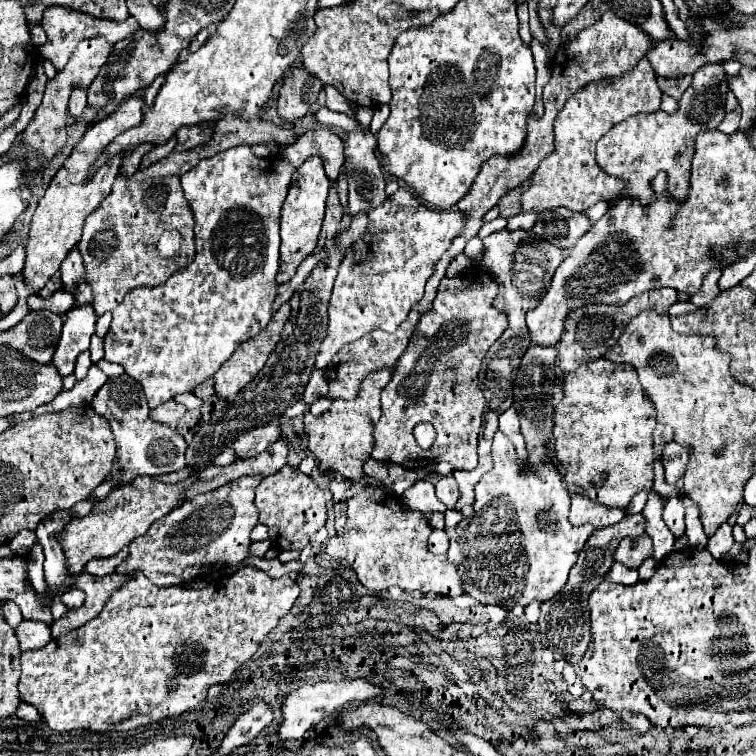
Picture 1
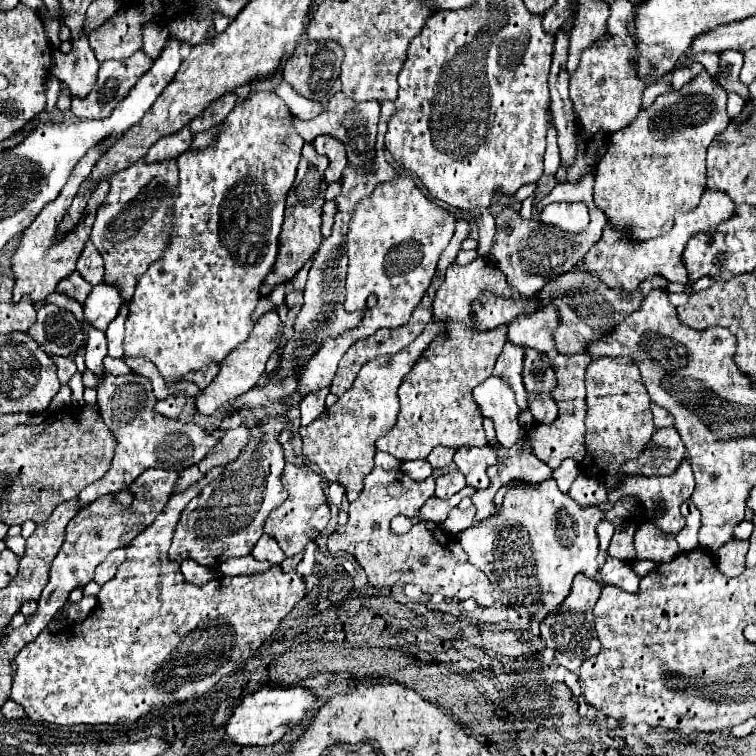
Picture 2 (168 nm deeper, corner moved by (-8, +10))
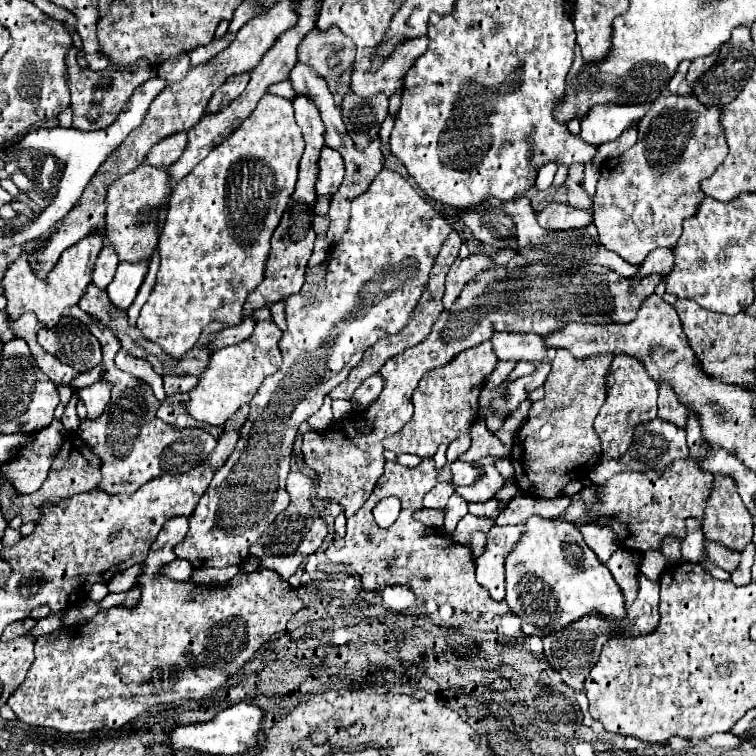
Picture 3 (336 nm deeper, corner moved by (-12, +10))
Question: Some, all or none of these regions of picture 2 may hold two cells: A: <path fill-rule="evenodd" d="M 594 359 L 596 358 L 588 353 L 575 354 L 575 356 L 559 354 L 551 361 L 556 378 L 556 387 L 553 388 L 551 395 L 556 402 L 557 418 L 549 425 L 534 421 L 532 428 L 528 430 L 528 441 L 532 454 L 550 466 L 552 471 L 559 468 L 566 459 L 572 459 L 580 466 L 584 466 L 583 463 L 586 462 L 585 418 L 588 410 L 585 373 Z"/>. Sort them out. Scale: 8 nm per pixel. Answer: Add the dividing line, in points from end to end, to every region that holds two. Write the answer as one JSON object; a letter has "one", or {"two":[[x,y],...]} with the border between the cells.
{"A":"one"}

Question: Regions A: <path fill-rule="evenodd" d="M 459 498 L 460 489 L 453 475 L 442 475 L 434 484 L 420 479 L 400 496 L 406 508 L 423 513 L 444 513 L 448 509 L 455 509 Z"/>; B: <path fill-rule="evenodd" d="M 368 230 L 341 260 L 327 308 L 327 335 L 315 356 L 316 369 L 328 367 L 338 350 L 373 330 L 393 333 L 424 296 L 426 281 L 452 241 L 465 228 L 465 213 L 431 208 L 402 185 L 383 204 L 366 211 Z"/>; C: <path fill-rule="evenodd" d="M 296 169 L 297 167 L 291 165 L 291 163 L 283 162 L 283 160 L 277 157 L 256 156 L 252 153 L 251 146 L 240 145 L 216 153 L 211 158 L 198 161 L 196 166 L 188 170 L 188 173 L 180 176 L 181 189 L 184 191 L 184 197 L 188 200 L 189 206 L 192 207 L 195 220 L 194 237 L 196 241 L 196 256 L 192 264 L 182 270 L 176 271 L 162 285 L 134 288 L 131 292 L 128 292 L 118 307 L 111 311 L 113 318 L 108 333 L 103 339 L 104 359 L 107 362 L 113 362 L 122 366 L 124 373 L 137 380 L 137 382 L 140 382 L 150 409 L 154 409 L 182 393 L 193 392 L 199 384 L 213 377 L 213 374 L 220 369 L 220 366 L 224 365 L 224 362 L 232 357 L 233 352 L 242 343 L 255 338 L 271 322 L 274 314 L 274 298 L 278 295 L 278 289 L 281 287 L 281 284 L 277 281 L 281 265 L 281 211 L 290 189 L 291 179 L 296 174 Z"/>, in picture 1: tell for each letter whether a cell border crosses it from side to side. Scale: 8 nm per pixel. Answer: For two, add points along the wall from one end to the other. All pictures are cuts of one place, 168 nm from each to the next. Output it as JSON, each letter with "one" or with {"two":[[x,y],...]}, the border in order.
{"A":{"two":[[435,483],[435,495],[449,508]]},"B":"one","C":"one"}

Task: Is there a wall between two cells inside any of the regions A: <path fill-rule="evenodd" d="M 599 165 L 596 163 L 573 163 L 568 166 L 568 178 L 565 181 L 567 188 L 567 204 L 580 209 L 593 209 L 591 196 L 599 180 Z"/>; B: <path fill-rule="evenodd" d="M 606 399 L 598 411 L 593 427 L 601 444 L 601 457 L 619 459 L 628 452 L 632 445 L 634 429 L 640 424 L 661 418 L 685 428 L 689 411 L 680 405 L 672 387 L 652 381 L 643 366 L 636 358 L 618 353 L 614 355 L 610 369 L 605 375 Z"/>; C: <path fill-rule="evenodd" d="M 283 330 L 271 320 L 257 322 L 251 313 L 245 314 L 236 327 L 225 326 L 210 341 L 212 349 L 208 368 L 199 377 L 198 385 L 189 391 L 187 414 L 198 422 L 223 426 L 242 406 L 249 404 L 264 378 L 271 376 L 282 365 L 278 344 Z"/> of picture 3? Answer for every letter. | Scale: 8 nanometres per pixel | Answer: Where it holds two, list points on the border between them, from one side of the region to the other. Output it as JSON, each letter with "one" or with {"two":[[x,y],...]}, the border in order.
{"A":{"two":[[585,165],[583,184],[584,190],[590,196]]},"B":{"two":[[659,385],[656,398],[657,417]]},"C":{"two":[[257,322],[246,339],[216,348],[213,351]]}}

